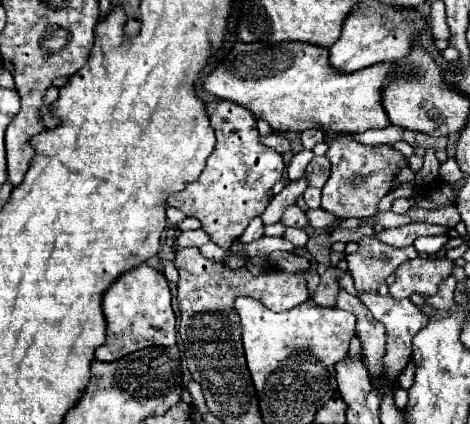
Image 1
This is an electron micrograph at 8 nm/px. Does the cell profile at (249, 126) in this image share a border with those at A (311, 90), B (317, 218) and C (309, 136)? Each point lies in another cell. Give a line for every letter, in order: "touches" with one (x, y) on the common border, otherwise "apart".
A: touches (242, 105)
B: apart
C: apart

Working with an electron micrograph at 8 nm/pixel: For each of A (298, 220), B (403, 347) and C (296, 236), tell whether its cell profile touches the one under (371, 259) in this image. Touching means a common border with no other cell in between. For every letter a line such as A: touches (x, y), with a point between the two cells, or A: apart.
A: apart
B: touches (365, 292)
C: apart

